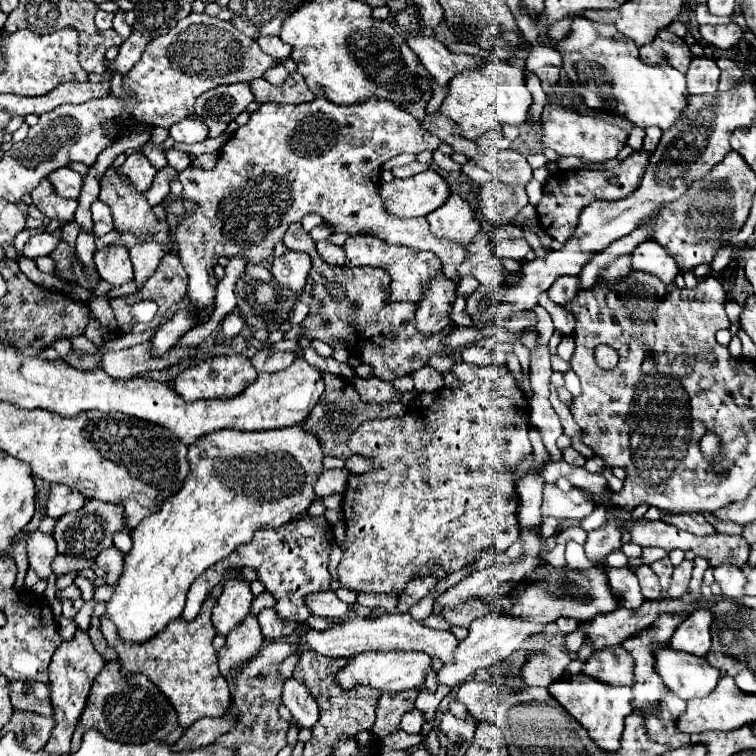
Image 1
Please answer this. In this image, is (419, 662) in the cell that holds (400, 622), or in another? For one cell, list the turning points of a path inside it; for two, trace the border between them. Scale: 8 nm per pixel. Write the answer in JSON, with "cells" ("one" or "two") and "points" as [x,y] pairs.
{"cells":"two","points":[[350,658],[356,657],[357,655],[361,655],[361,653],[385,652],[390,650],[423,652],[431,656]]}

